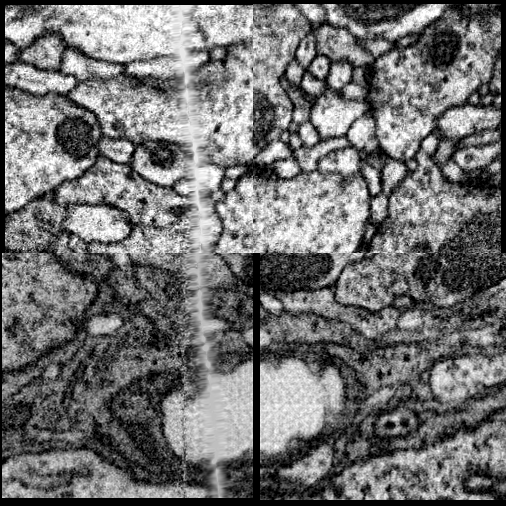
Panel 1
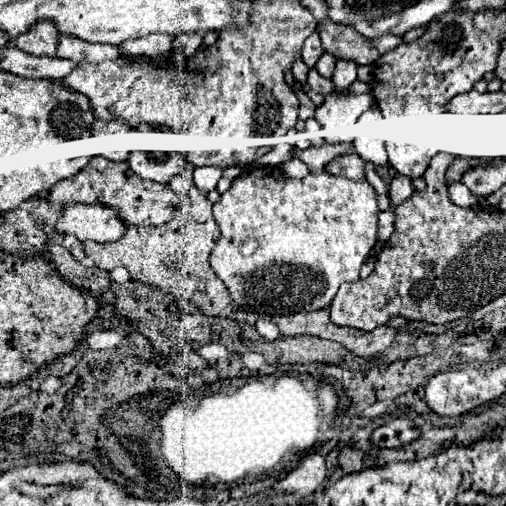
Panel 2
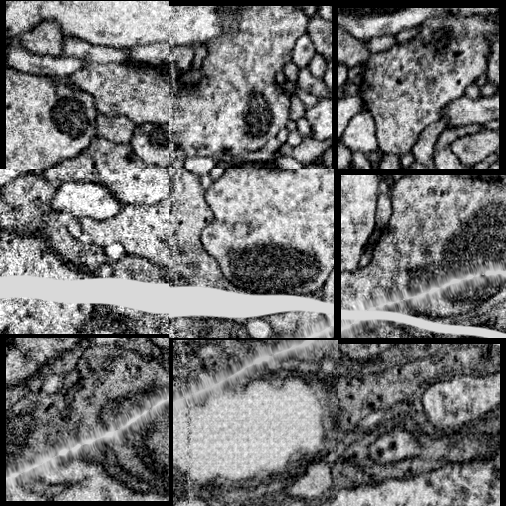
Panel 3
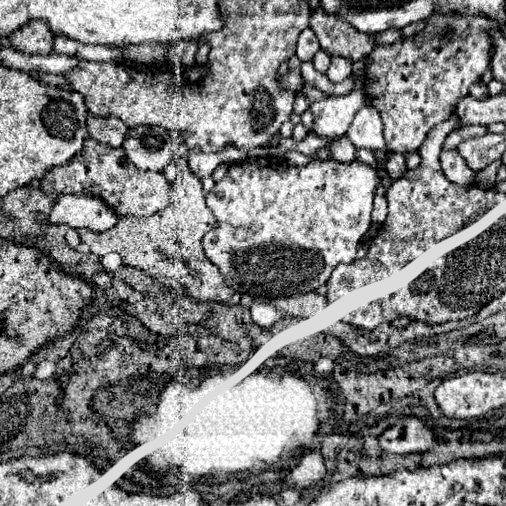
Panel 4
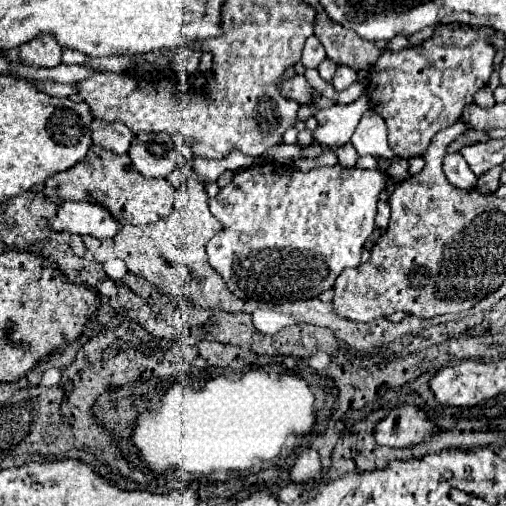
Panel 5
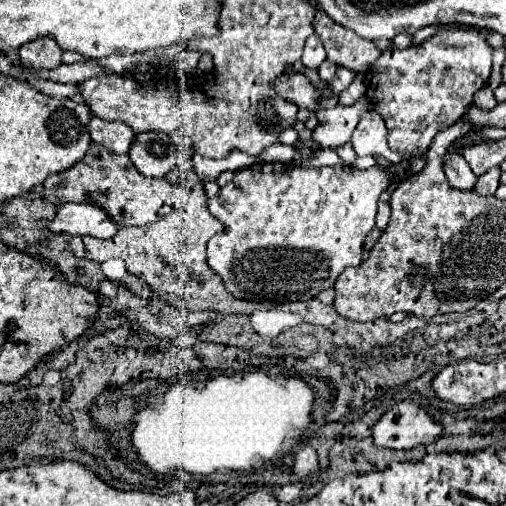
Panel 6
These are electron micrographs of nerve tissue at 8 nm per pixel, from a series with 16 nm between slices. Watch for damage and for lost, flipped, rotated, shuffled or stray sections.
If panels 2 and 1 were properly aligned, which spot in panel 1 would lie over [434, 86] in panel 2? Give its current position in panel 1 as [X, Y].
[429, 97]

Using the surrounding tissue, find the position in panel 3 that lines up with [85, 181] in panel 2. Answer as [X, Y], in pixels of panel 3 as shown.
[87, 163]

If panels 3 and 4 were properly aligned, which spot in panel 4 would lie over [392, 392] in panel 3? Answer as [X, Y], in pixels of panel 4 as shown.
[402, 386]

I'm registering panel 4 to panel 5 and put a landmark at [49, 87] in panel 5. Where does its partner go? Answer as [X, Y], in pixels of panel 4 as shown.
[41, 76]

